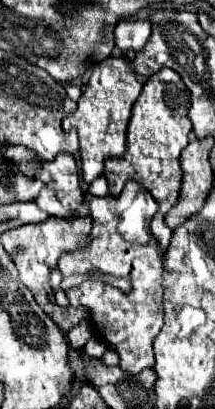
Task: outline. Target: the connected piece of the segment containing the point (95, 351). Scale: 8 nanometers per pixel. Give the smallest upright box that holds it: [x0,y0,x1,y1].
[82,337,108,359]

